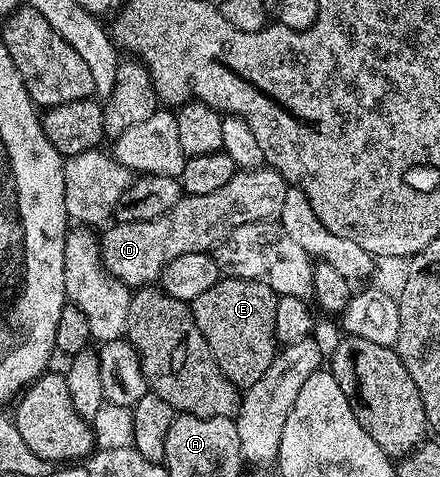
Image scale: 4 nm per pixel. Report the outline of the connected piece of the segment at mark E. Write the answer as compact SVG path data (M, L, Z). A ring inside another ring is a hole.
M223 276L208 291L202 295L196 295L192 303L192 312L196 327L200 327L200 335L208 343L220 371L233 385L238 386L239 390L245 391L268 371L268 367L274 362L276 356L276 307L278 306L279 294L272 291L270 285L263 281L249 281L239 277Z

